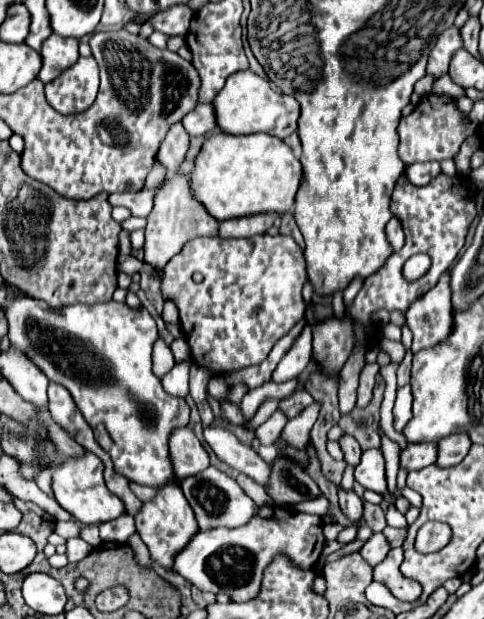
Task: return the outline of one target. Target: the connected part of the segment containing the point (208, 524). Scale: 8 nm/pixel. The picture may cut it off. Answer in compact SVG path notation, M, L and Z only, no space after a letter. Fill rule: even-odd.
M209 466L201 474L183 478L181 490L183 490L187 502L191 504L201 530L215 528L215 526L229 526L229 528L243 526L251 520L251 516L255 514L255 508L257 508L255 502L239 488L239 484L233 478L229 478L227 474L223 474L221 470L217 470L213 466Z

